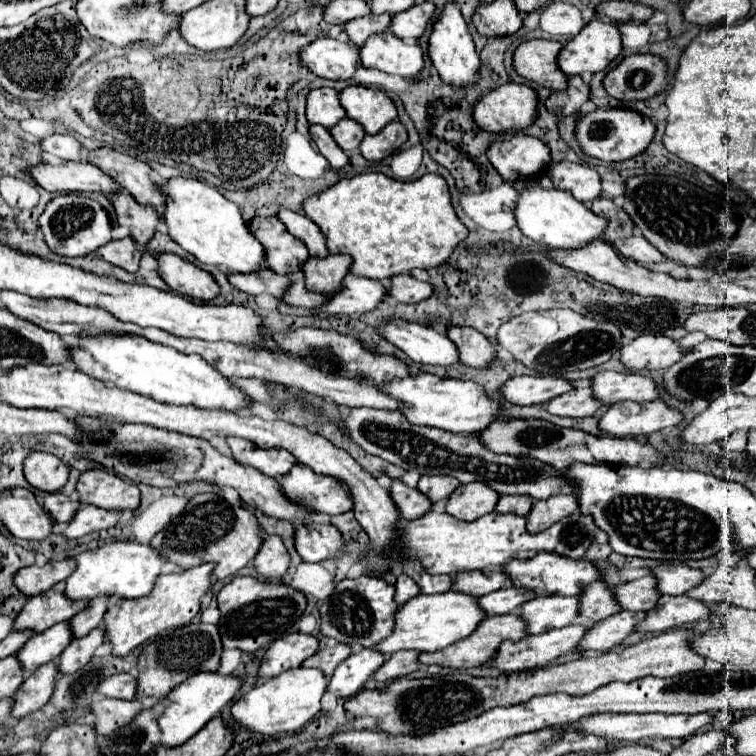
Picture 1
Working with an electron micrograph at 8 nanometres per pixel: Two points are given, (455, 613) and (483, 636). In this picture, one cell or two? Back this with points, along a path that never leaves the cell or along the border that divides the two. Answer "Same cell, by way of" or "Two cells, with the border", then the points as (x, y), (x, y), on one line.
Two cells, with the border (421, 652), (442, 650), (452, 643), (460, 642), (460, 639), (468, 638), (481, 625), (481, 622), (485, 621), (488, 615)

